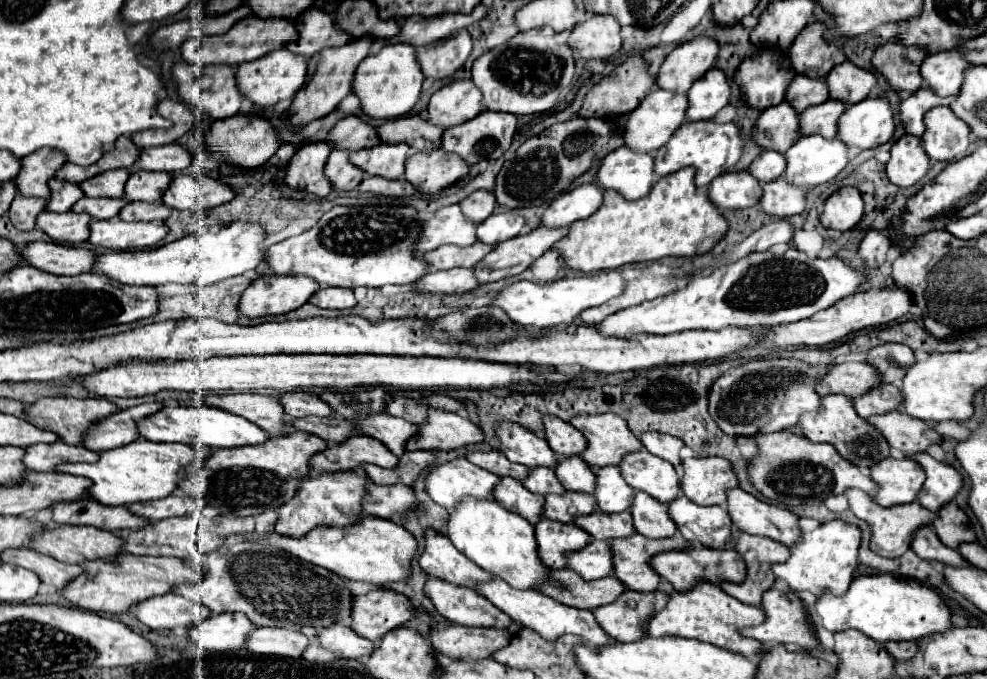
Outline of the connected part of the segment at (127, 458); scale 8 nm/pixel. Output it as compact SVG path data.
M136 439L118 449L100 451L96 463L60 463L56 471L82 475L92 481L88 487L88 497L102 505L128 505L136 501L160 499L176 489L176 475L182 467L190 463L202 463L210 455L208 447L190 447L182 443L152 443L146 439Z

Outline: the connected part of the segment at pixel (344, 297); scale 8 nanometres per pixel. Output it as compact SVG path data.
M322 287L316 291L316 295L310 297L310 303L322 309L352 309L356 305L354 293L350 289L340 289L340 287Z

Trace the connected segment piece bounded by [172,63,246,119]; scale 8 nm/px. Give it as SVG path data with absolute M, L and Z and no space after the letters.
M188 63L172 67L172 75L178 79L178 93L186 103L192 103L212 115L214 119L228 119L240 113L240 103L246 99L242 91L236 85L236 71L230 65L210 65L202 69L202 77L210 77L212 85L210 89L204 89L196 93L194 87L190 87L190 81L184 79L184 71L190 71Z

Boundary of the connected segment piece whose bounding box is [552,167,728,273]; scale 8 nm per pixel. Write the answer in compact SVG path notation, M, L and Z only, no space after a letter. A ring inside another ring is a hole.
M686 167L668 177L660 177L660 181L656 181L656 185L652 187L650 195L638 201L628 201L614 189L604 191L604 203L596 211L596 215L590 215L590 219L572 223L570 233L558 243L554 243L552 249L562 255L568 267L584 273L598 271L598 269L616 269L620 265L636 263L636 261L644 263L644 261L658 261L662 257L694 257L694 255L708 253L718 241L724 239L728 231L728 221L722 215L722 211L710 201L708 195L698 193L694 185L694 175L696 175L696 169Z

